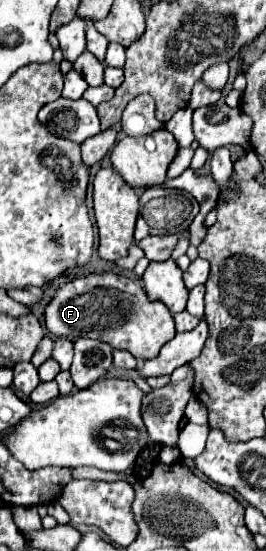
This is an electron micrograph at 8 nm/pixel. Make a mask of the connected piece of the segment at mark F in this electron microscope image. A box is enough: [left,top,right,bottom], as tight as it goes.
[45,273,177,361]

